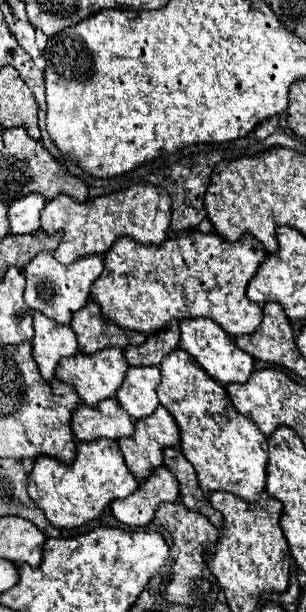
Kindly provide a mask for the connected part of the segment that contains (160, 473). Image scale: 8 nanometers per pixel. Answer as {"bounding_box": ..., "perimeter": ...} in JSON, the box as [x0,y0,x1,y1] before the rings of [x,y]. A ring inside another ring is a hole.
{"bounding_box":[111,466,179,528],"perimeter":[[[159,466],[139,484],[131,496],[111,502],[111,512],[121,524],[141,528],[153,520],[159,504],[177,502],[177,498],[179,484],[175,476],[165,466]]]}

